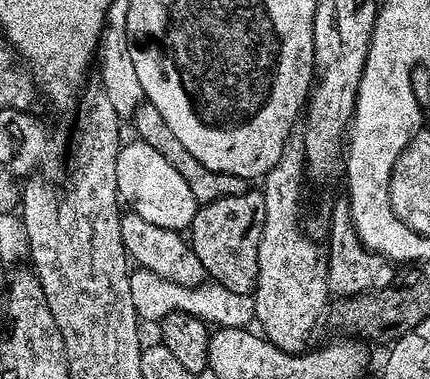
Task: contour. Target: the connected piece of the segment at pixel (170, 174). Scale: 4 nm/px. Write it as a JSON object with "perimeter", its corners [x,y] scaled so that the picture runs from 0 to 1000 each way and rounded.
{"perimeter":[[[321,372],[288,375],[272,414],[272,499],[277,522],[302,554],[314,557],[353,594],[374,594],[374,604],[402,604],[419,615],[442,602],[458,554],[458,538],[430,467],[365,404],[349,383]]]}

